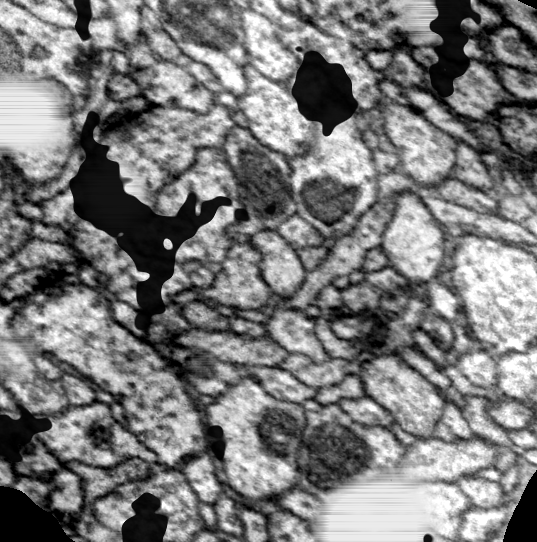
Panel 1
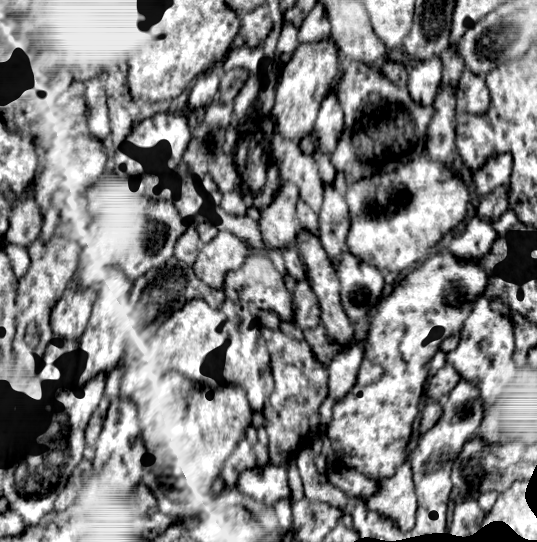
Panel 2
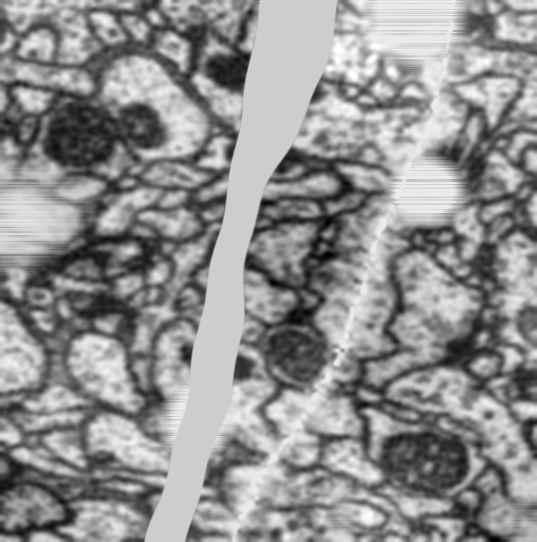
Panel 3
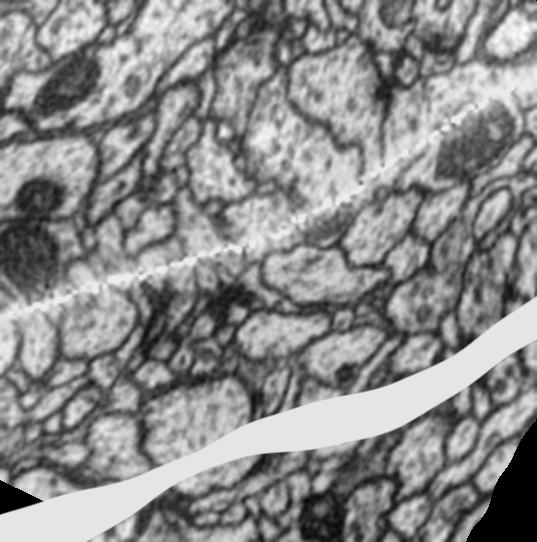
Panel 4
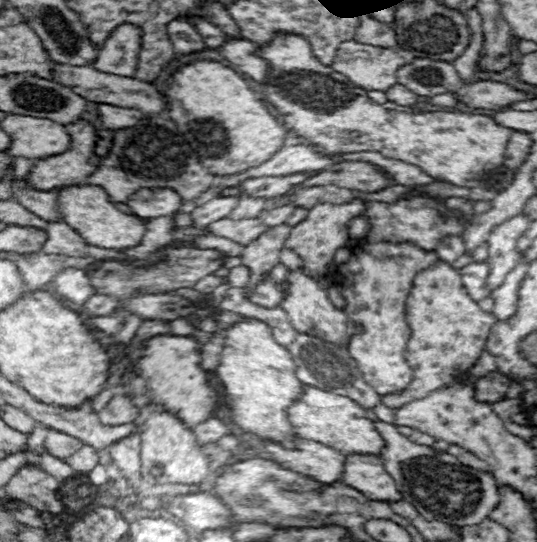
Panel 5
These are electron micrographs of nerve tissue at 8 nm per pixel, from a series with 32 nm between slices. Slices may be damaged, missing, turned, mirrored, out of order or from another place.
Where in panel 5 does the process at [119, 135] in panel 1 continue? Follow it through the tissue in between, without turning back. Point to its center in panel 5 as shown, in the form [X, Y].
[447, 336]

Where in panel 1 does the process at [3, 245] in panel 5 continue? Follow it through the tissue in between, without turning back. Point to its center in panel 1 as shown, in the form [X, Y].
[511, 415]

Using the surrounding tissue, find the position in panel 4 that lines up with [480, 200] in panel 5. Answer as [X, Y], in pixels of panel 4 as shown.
[251, 4]

